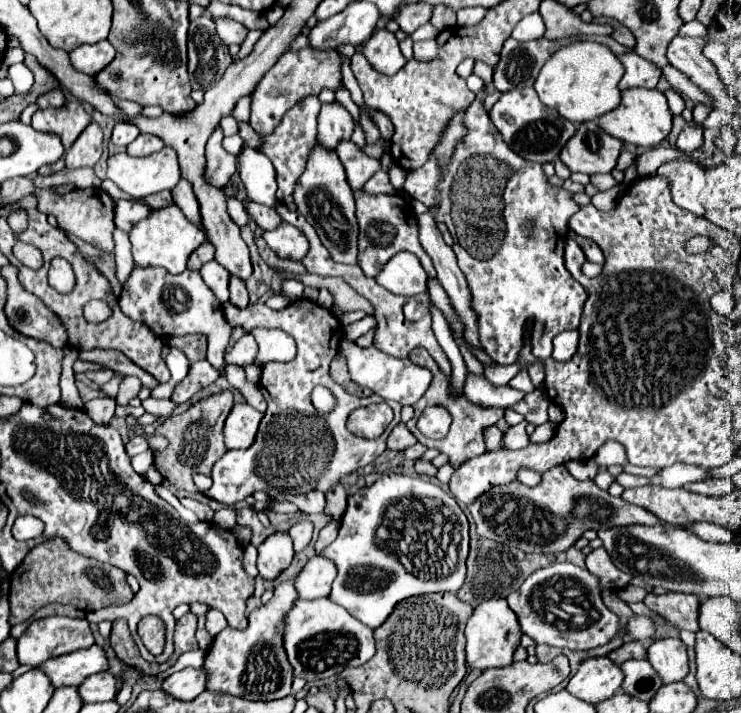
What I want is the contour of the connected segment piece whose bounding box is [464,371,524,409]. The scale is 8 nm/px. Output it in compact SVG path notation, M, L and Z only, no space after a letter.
M470 371L466 373L464 395L476 405L504 407L504 409L518 403L524 397L522 391L516 391L516 389L512 389L508 385L496 387L492 383L488 383L488 379L484 379L484 375L474 375Z

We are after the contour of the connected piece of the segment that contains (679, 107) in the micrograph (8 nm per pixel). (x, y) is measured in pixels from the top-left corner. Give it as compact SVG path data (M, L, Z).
M668 89L668 91L666 91L666 99L668 99L668 105L670 105L672 115L680 115L680 113L684 111L684 99L682 99L676 91Z

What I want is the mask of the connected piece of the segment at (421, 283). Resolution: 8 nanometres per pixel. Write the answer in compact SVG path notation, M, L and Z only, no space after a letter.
M406 251L394 255L376 277L378 285L386 287L396 295L406 295L406 297L426 293L426 281L428 275L422 269L416 255Z

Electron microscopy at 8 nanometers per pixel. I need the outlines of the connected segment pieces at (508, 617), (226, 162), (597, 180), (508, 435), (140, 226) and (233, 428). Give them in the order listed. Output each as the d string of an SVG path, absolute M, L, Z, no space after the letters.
M490 599L482 601L468 619L466 625L466 661L468 667L490 669L490 667L506 667L512 663L512 655L520 645L520 625L516 623L516 613L508 607L506 599Z
M216 127L216 131L210 135L206 143L206 169L204 177L206 181L216 187L216 185L226 185L228 179L236 173L236 159L228 155L222 147L222 129Z
M604 173L604 175L592 175L590 177L590 183L594 187L598 187L598 191L606 191L606 189L612 189L616 185L616 181L612 179L610 173Z
M526 420L508 429L503 436L503 447L505 449L519 450L527 447L530 443L526 432Z
M168 205L164 209L150 209L150 215L130 229L130 241L132 255L138 265L162 267L168 273L182 273L186 269L190 253L206 241L206 235L202 229L198 229L192 221L184 217L178 205Z
M248 403L234 405L226 419L226 427L224 427L226 447L228 449L248 449L256 439L256 431L258 431L262 417L264 415L256 411L254 407L250 407Z

